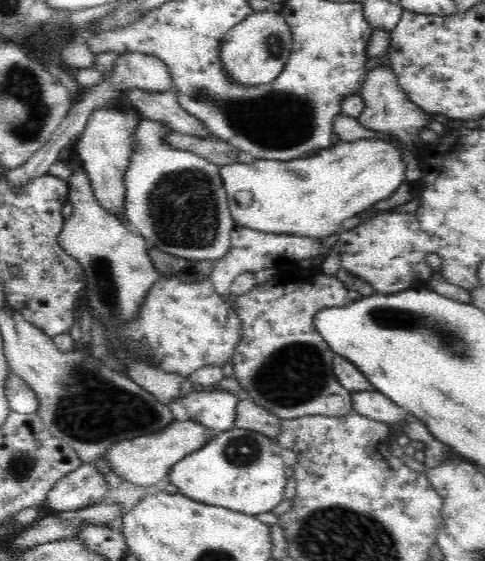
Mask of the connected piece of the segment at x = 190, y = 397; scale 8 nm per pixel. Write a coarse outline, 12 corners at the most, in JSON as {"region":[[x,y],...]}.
{"region":[[219,387],[180,399],[190,420],[220,432],[234,427],[238,401]]}

